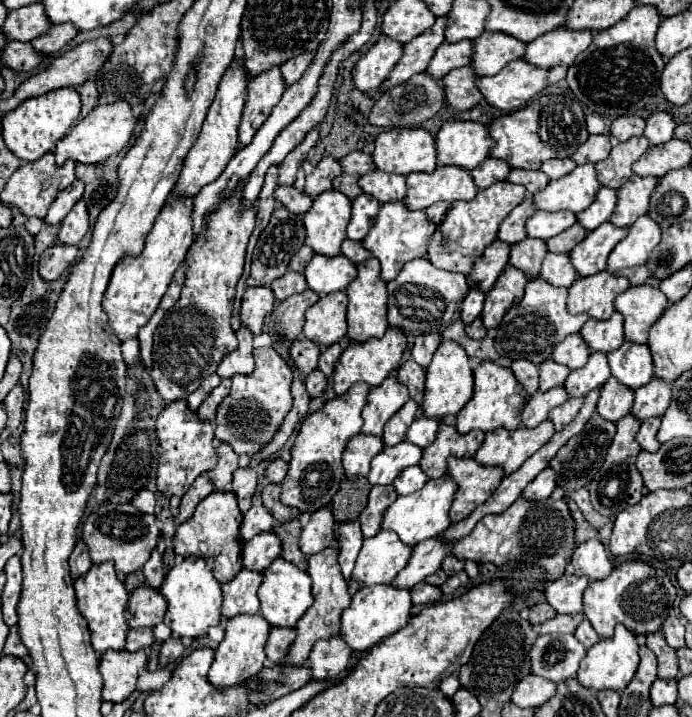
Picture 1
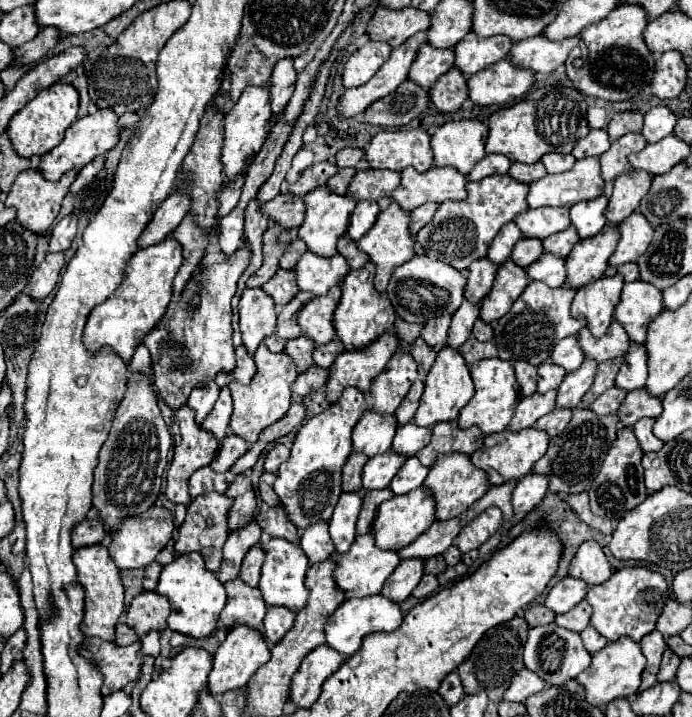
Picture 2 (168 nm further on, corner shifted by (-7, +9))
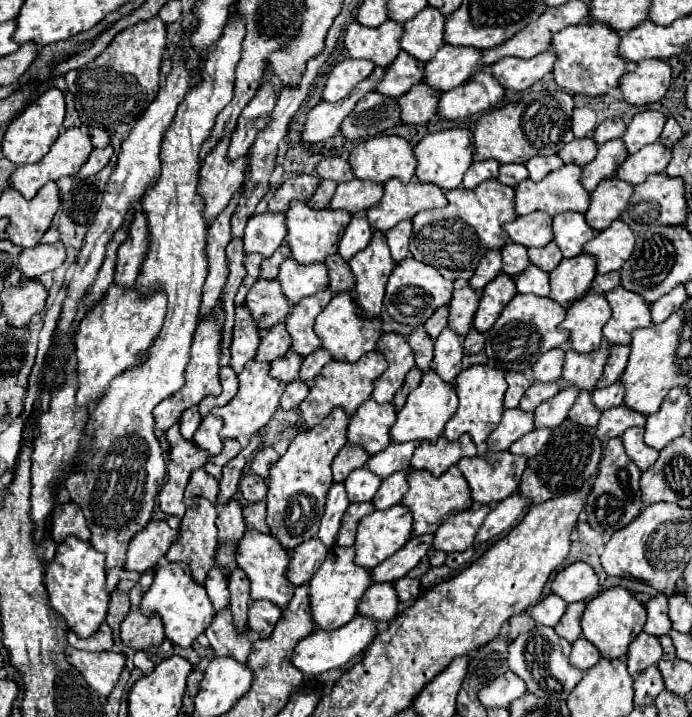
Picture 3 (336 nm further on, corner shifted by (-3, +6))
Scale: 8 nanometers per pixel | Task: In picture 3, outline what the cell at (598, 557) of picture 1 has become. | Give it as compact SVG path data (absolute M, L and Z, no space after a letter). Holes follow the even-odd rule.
M575 561L569 567L561 569L551 583L553 593L561 595L567 603L585 601L599 589L599 579L591 565L585 561Z

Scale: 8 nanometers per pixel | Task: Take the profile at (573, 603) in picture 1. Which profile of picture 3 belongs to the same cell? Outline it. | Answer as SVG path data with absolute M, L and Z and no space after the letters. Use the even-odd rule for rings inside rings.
M551 593L531 609L531 617L537 621L537 625L555 627L559 623L559 619L563 617L565 609L567 609L567 601L561 599L559 595Z

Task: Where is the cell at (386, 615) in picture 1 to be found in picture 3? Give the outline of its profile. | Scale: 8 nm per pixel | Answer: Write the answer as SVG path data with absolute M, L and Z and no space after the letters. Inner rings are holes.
M357 613L351 619L351 623L345 623L339 629L333 629L333 631L317 629L315 633L307 635L301 643L297 643L297 647L291 655L291 661L295 663L295 667L299 667L299 671L305 673L305 677L317 677L333 667L343 667L349 661L353 661L359 653L363 653L369 647L369 643L375 639L375 635L377 635L377 621Z

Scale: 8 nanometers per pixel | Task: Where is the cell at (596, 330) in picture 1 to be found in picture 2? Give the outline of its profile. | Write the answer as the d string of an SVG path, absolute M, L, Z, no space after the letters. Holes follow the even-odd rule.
M613 322L605 332L605 336L601 338L593 338L591 332L587 332L587 328L581 328L577 340L585 358L595 360L597 364L601 364L603 360L613 360L617 356L623 356L629 350L629 338L625 336L623 326L617 322Z

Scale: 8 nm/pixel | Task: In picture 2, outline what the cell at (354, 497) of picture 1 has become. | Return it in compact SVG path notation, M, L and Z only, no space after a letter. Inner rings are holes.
M351 452L347 458L347 464L343 466L343 490L345 492L357 492L361 490L361 472L369 458L361 452Z

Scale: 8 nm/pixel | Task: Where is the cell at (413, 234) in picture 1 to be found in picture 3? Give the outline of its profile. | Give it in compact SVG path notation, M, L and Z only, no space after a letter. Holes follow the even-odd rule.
M373 231L373 237L371 237L371 243L359 251L357 255L351 257L349 261L351 265L351 271L355 275L355 301L357 305L361 307L361 315L365 317L377 317L381 313L381 305L383 305L383 295L385 295L385 283L395 267L395 261L391 257L391 251L389 251L389 245L387 245L387 237L385 237L385 231Z

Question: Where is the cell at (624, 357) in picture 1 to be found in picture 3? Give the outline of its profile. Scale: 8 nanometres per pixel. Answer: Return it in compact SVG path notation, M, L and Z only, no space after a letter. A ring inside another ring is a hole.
M615 381L613 385L609 387L603 387L603 389L597 389L591 393L591 399L595 401L595 405L605 411L607 407L615 407L615 405L621 405L623 403L623 383L621 381Z

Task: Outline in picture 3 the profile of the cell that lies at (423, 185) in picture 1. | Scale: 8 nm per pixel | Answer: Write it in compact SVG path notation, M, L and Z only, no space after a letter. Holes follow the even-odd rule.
M389 179L385 183L383 199L367 209L367 219L373 229L389 231L403 219L411 219L415 213L435 207L445 207L445 191L431 183L411 181L401 183L399 179Z

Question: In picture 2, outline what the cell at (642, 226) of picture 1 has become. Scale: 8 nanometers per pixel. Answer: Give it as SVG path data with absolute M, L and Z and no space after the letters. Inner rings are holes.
M633 212L627 216L619 226L619 242L609 258L611 266L621 266L627 262L637 262L637 258L647 250L651 238L653 238L653 228L647 222L647 218L639 212Z

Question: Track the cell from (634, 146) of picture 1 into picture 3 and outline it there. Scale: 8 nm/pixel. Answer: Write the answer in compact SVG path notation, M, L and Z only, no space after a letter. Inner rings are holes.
M611 139L603 145L599 145L597 159L583 167L583 187L587 191L595 191L595 187L609 177L617 175L619 165L629 157L629 151L623 143L623 139Z

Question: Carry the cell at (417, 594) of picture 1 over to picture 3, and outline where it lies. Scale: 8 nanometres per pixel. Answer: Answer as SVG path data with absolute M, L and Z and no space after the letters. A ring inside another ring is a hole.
M403 577L395 581L395 589L399 595L399 601L411 601L417 599L421 595L421 583L419 579L411 579L411 577Z

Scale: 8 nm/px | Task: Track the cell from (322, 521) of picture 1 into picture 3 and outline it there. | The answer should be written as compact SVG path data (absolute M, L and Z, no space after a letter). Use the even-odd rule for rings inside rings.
M311 537L309 541L303 541L299 547L291 551L291 565L289 565L289 577L293 585L309 583L311 575L321 567L323 559L327 555L327 547L323 547L319 537Z

